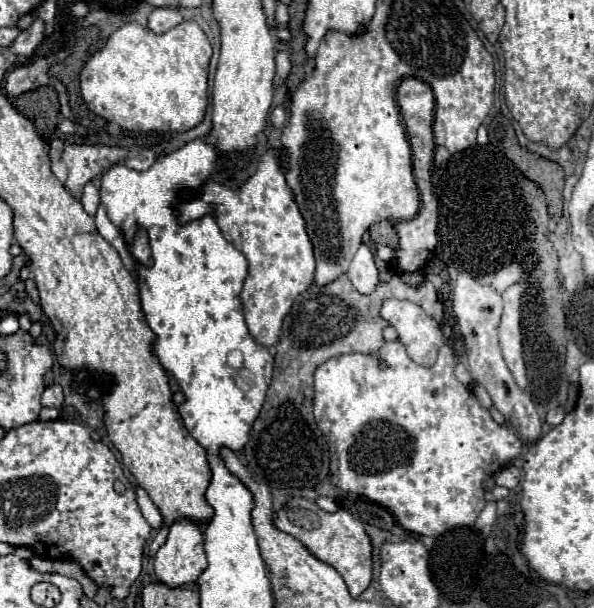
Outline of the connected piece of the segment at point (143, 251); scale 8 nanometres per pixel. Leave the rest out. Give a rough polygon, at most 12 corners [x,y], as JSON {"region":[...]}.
{"region":[[146,231],[128,243],[128,251],[138,263],[150,267],[150,247]]}

